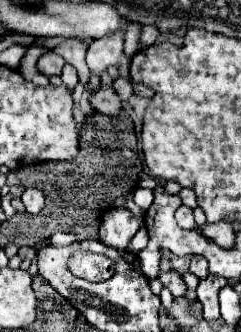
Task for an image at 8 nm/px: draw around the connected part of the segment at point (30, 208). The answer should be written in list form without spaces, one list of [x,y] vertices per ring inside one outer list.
[[[27,188],[23,192],[21,200],[23,200],[23,206],[25,206],[27,214],[39,214],[43,210],[43,200],[45,198],[43,198],[41,190],[37,190],[37,188]]]

